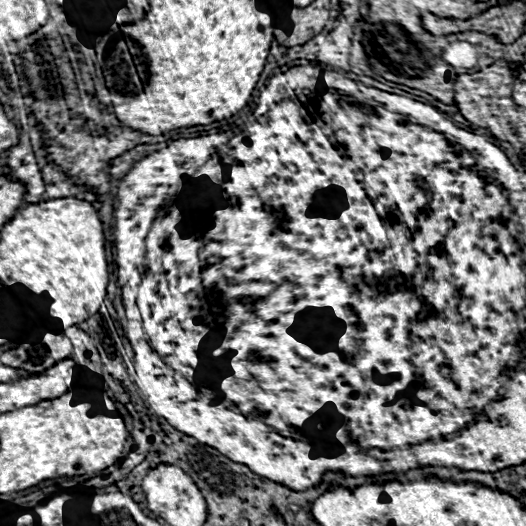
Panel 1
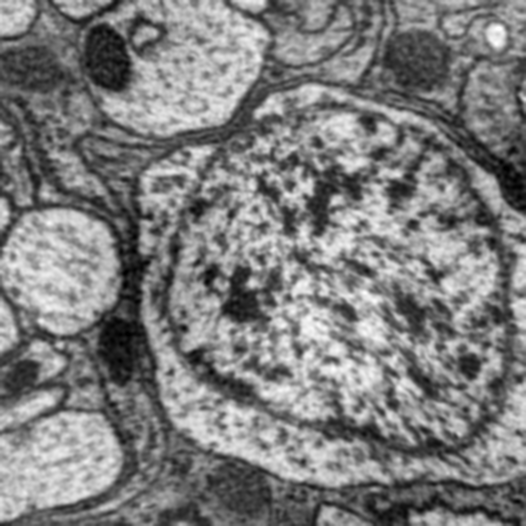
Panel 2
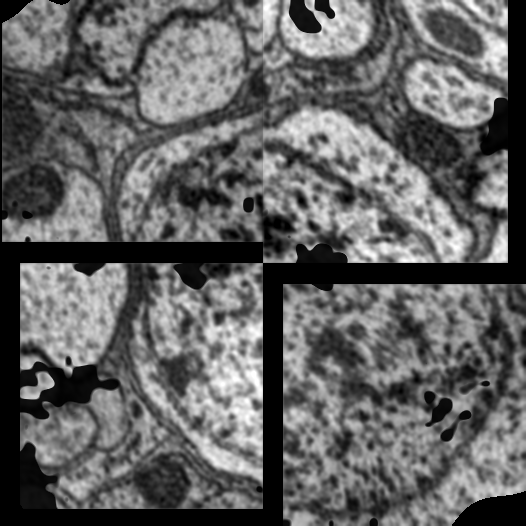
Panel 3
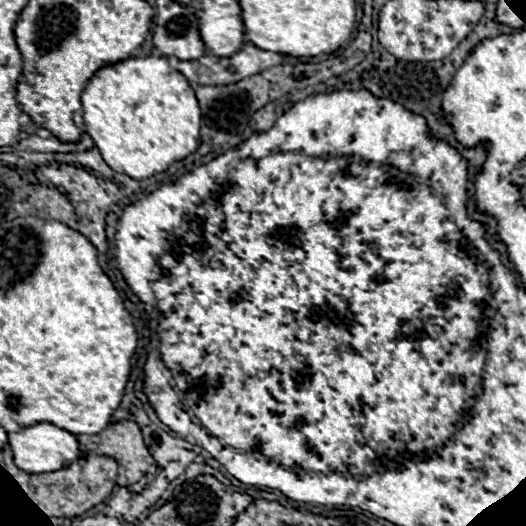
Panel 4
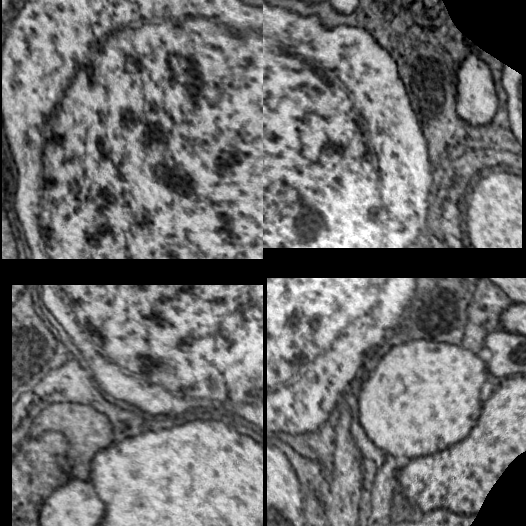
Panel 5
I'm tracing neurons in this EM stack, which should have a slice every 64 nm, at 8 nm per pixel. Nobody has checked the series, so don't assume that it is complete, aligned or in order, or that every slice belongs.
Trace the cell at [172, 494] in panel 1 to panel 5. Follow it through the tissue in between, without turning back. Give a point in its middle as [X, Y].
[477, 101]

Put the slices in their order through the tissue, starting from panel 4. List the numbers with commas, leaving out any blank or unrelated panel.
4, 3, 1, 5, 2

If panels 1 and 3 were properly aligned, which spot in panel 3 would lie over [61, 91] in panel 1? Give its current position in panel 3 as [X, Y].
[31, 126]

